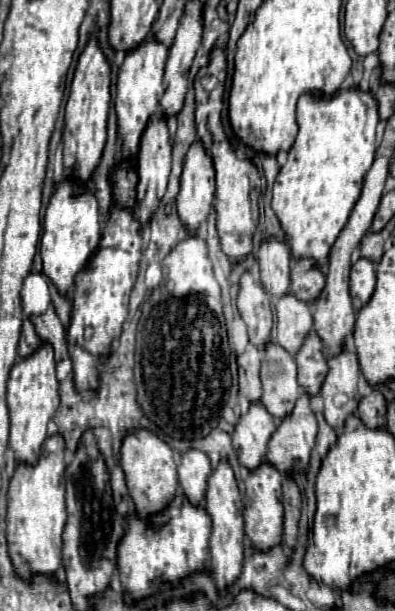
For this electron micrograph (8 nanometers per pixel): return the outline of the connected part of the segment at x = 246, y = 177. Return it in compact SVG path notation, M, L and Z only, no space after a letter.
M215 46L211 52L211 60L207 66L207 72L219 80L217 88L209 92L209 98L199 98L197 104L203 106L203 112L207 116L209 130L213 134L213 144L209 148L209 154L213 156L213 166L217 172L217 190L215 190L215 210L217 210L217 232L223 244L223 252L229 256L231 262L243 260L251 252L251 240L253 232L257 228L259 218L259 194L261 194L261 176L257 166L247 158L237 158L233 146L229 144L223 122L221 122L221 110L223 110L223 92L225 92L225 80L227 80L227 56L225 50Z

